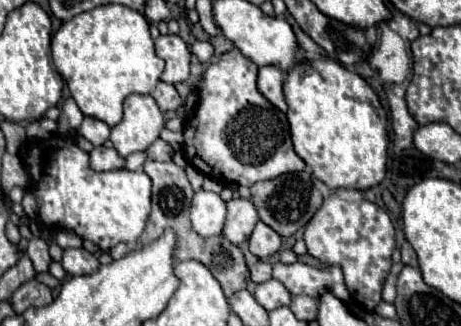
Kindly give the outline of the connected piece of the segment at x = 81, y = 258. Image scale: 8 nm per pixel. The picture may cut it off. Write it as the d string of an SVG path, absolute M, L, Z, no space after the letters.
M65 248L61 266L65 268L67 274L79 276L79 274L91 274L99 268L99 260L87 252L85 248Z

